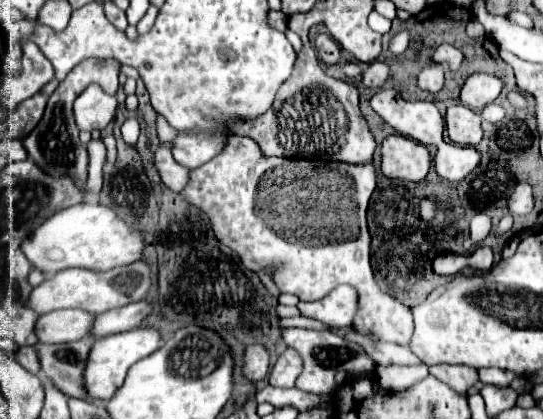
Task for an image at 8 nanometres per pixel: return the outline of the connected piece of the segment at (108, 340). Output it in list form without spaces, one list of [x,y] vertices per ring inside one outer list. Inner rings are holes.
[[[135,328],[135,330],[129,330],[129,332],[97,338],[95,346],[91,350],[91,358],[87,360],[87,374],[85,374],[87,392],[93,398],[109,400],[115,394],[115,390],[123,384],[129,368],[135,362],[139,362],[141,358],[153,354],[159,346],[161,346],[161,334],[155,328]]]

